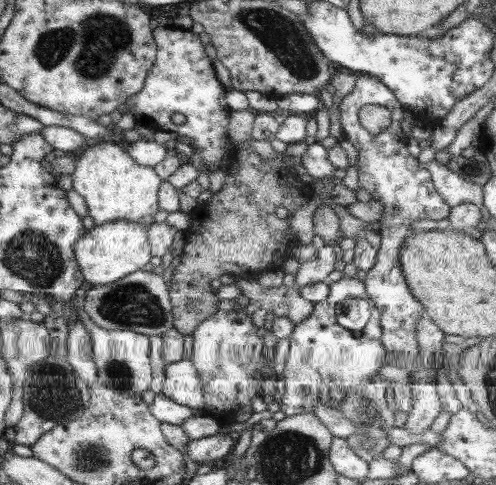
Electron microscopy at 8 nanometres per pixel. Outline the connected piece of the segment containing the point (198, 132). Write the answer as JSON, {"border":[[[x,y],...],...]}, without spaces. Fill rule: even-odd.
{"border":[[[155,27],[154,42],[157,54],[154,65],[146,75],[145,85],[138,93],[130,95],[125,102],[125,113],[129,113],[135,123],[148,127],[151,131],[173,131],[188,137],[193,150],[203,160],[204,169],[219,169],[221,158],[228,155],[229,106],[226,103],[225,89],[217,81],[211,61],[203,53],[197,34],[190,30],[163,29]],[[173,113],[183,115],[183,123],[171,122]]]}

